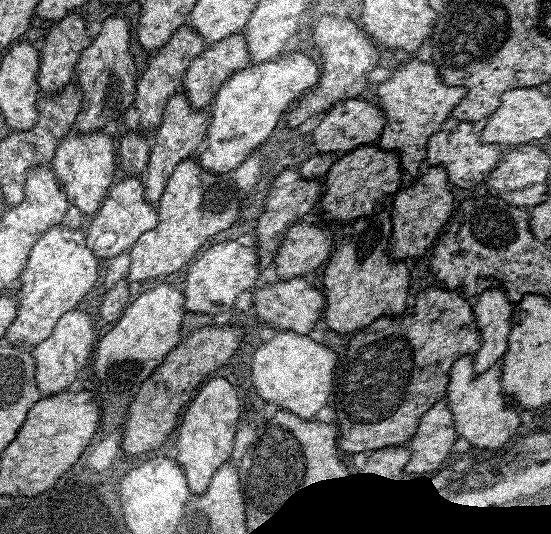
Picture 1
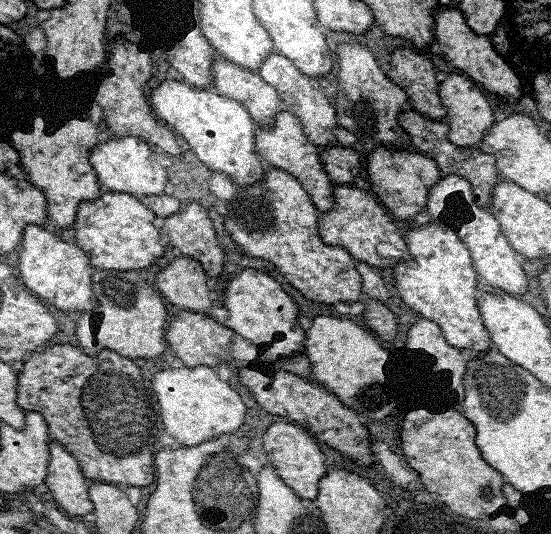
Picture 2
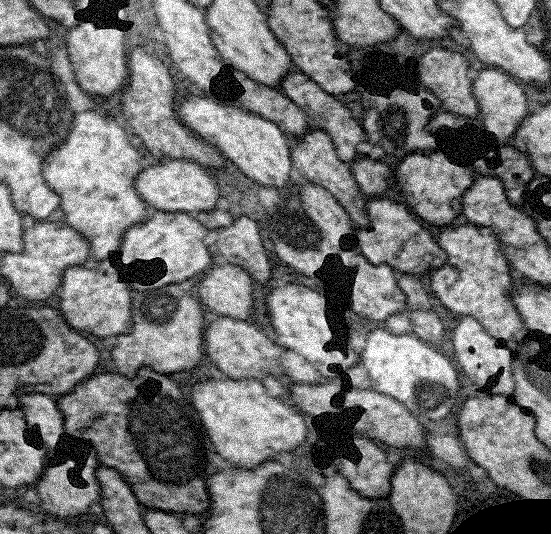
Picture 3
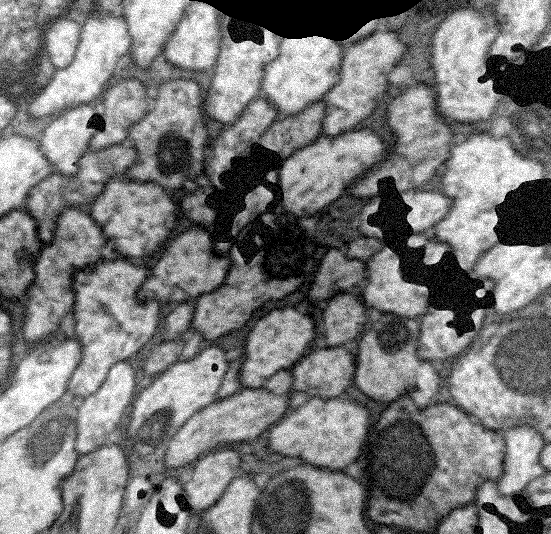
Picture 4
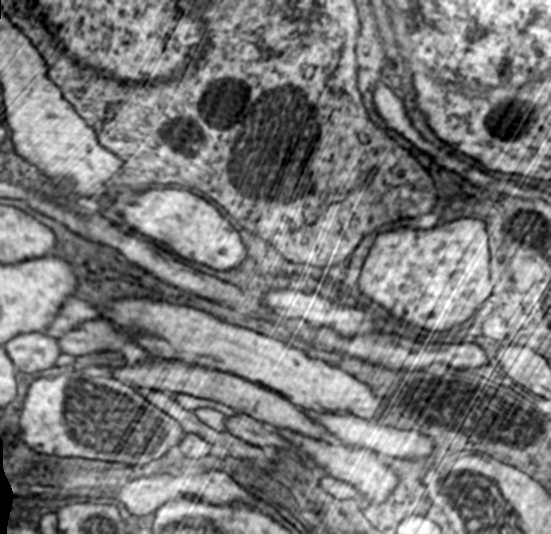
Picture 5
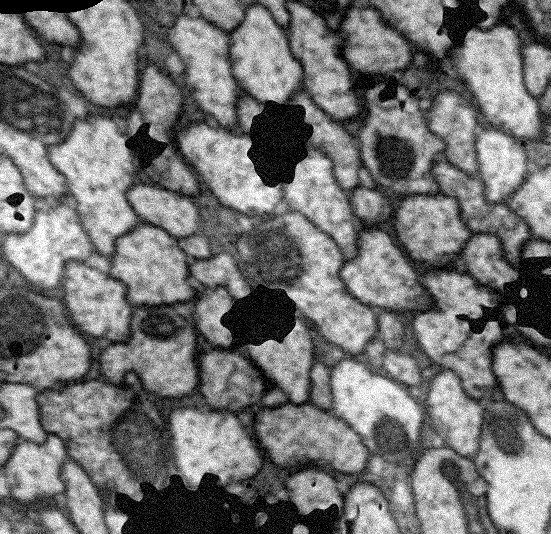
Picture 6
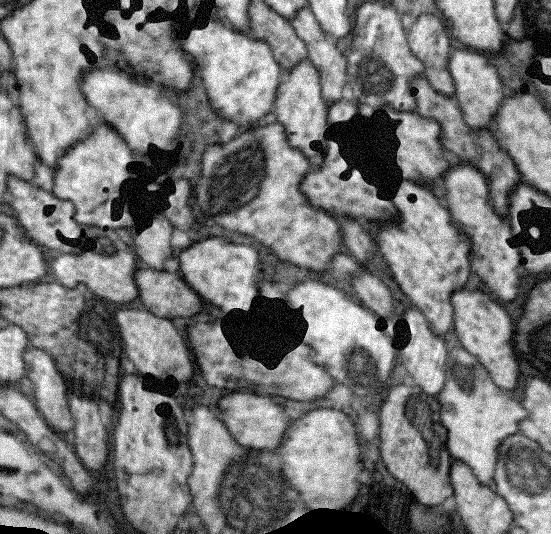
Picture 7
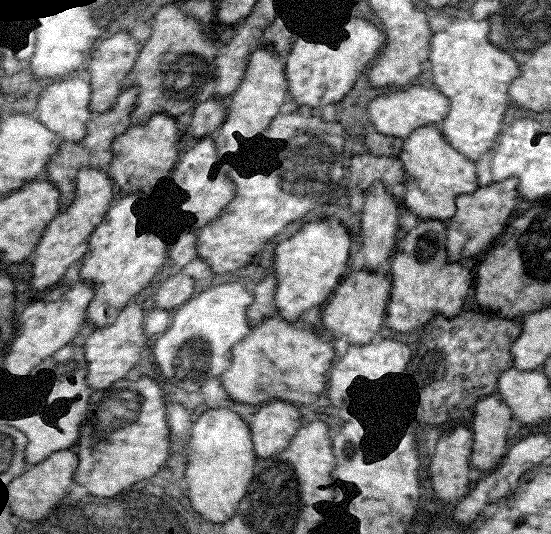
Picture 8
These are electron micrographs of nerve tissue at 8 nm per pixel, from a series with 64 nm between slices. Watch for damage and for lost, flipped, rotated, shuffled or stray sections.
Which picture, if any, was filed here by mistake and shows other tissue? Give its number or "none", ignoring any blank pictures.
5

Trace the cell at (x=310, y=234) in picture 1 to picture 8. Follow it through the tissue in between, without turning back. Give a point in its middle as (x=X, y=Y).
(x=379, y=223)

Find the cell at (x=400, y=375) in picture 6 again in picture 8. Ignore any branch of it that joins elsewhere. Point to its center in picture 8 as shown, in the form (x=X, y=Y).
(x=175, y=290)

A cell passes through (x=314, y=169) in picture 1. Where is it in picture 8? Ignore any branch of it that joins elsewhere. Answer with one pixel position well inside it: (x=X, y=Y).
(x=377, y=143)

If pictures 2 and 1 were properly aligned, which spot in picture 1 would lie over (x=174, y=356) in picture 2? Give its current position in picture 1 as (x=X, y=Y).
(x=319, y=322)

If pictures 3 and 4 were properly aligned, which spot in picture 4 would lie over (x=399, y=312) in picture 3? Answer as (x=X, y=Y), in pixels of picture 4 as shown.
(x=189, y=340)

